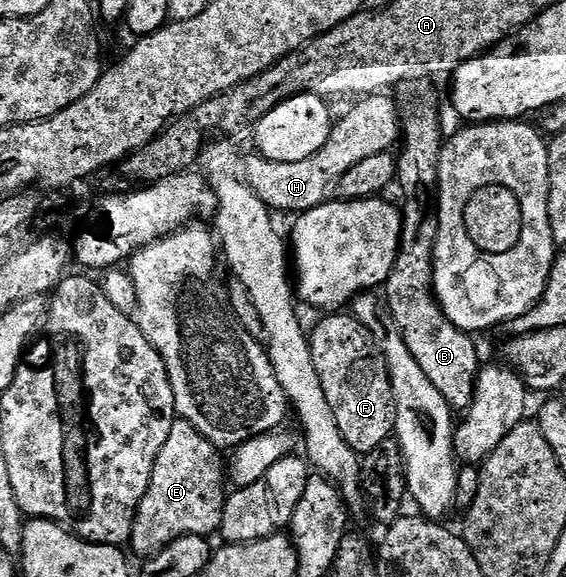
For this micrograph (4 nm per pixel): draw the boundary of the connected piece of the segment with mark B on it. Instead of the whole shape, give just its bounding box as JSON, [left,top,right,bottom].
[384,196,480,410]

